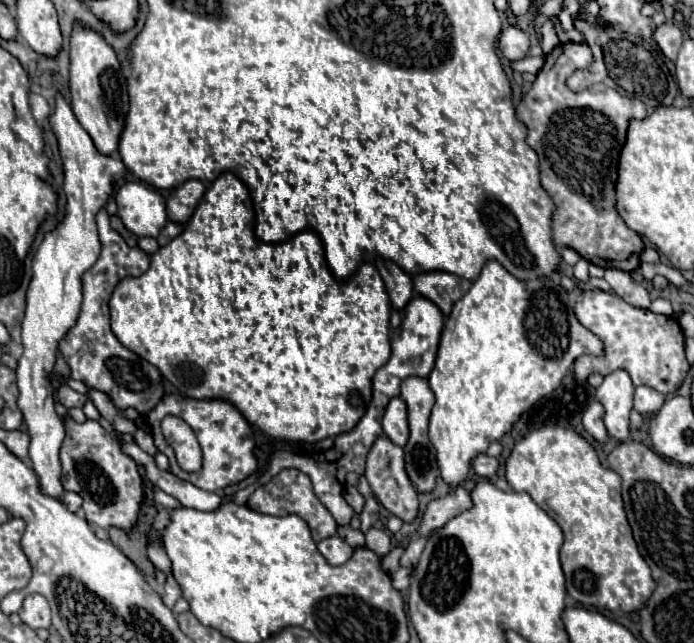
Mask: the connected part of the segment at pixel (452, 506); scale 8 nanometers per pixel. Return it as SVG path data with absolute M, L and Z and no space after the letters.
M464 487L452 489L448 495L428 503L428 507L426 507L424 515L422 515L420 527L418 527L418 535L428 537L432 531L442 527L448 519L456 517L458 513L462 513L462 511L466 511L470 507L472 507L470 493Z

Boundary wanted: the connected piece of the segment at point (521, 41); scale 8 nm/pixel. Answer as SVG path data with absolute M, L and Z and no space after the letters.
M506 27L502 33L500 33L500 39L498 39L498 49L502 51L502 55L510 61L514 59L524 59L526 57L526 51L530 47L530 41L528 41L528 35L516 27Z

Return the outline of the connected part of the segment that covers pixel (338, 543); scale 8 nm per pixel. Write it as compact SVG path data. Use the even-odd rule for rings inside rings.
M336 535L320 541L318 543L318 551L324 555L324 559L330 565L344 565L352 557L352 553L354 553L354 549L346 541L336 537Z

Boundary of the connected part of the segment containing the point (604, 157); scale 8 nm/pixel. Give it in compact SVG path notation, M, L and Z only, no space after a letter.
M560 43L546 55L544 67L538 71L536 81L530 91L522 97L516 107L516 117L528 127L528 145L536 151L540 161L540 183L544 191L554 199L552 213L552 239L556 247L572 247L586 261L600 267L616 267L622 271L632 271L638 267L640 251L644 249L642 239L626 227L614 205L614 183L616 183L616 165L618 153L626 139L628 121L632 117L646 117L648 109L640 99L620 97L618 91L606 87L604 83L594 83L582 93L574 93L566 87L566 79L582 67L592 63L592 53L586 43Z

